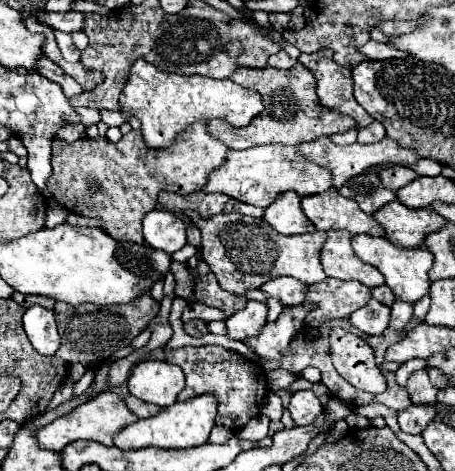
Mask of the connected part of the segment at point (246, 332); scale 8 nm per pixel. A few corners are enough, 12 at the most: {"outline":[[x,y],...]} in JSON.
{"outline":[[248,301],[230,315],[226,335],[234,341],[256,337],[268,307]]}

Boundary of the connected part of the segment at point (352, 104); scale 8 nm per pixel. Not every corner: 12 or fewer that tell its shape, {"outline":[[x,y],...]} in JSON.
{"outline":[[330,49],[298,61],[316,75],[322,105],[354,117],[358,127],[372,117],[352,95],[352,73]]}

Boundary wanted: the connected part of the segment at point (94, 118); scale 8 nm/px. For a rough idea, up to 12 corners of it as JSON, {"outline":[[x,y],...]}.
{"outline":[[78,107],[84,127],[100,123],[100,111]]}

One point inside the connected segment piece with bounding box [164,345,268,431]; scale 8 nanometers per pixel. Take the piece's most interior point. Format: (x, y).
(239, 385)

